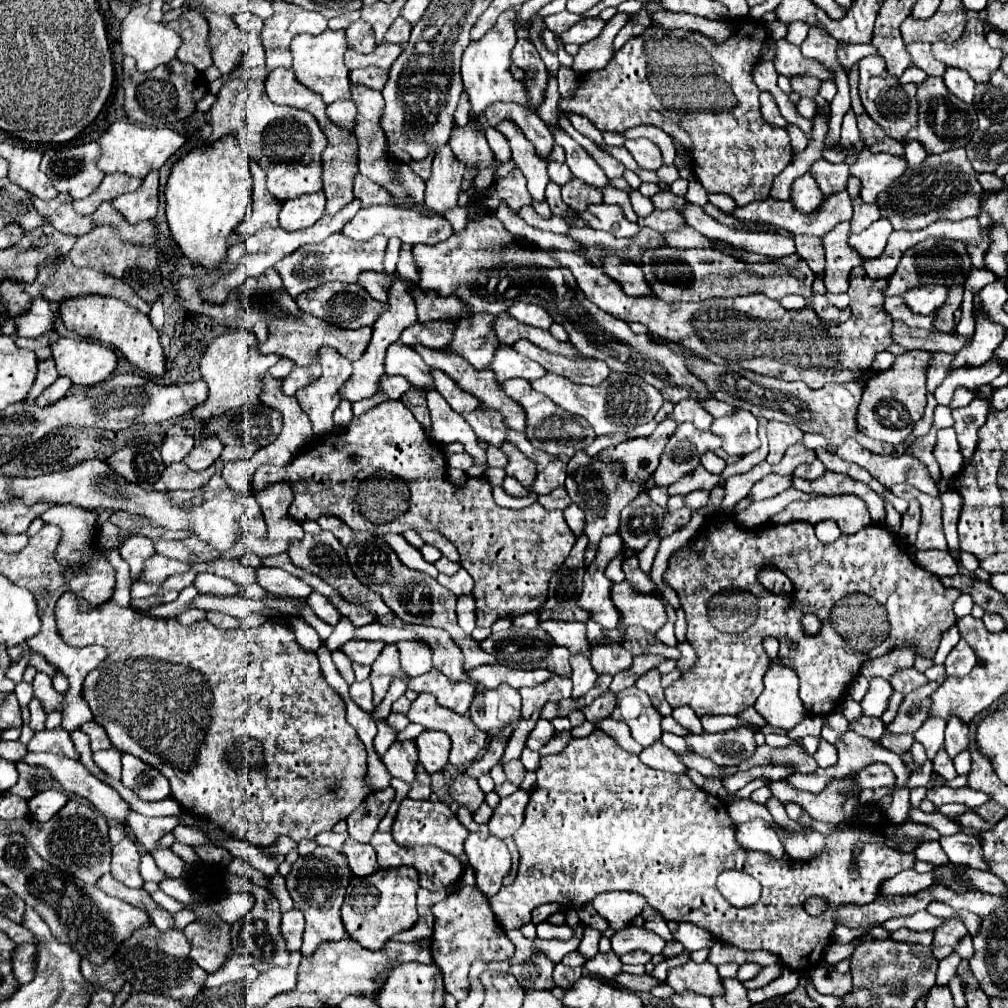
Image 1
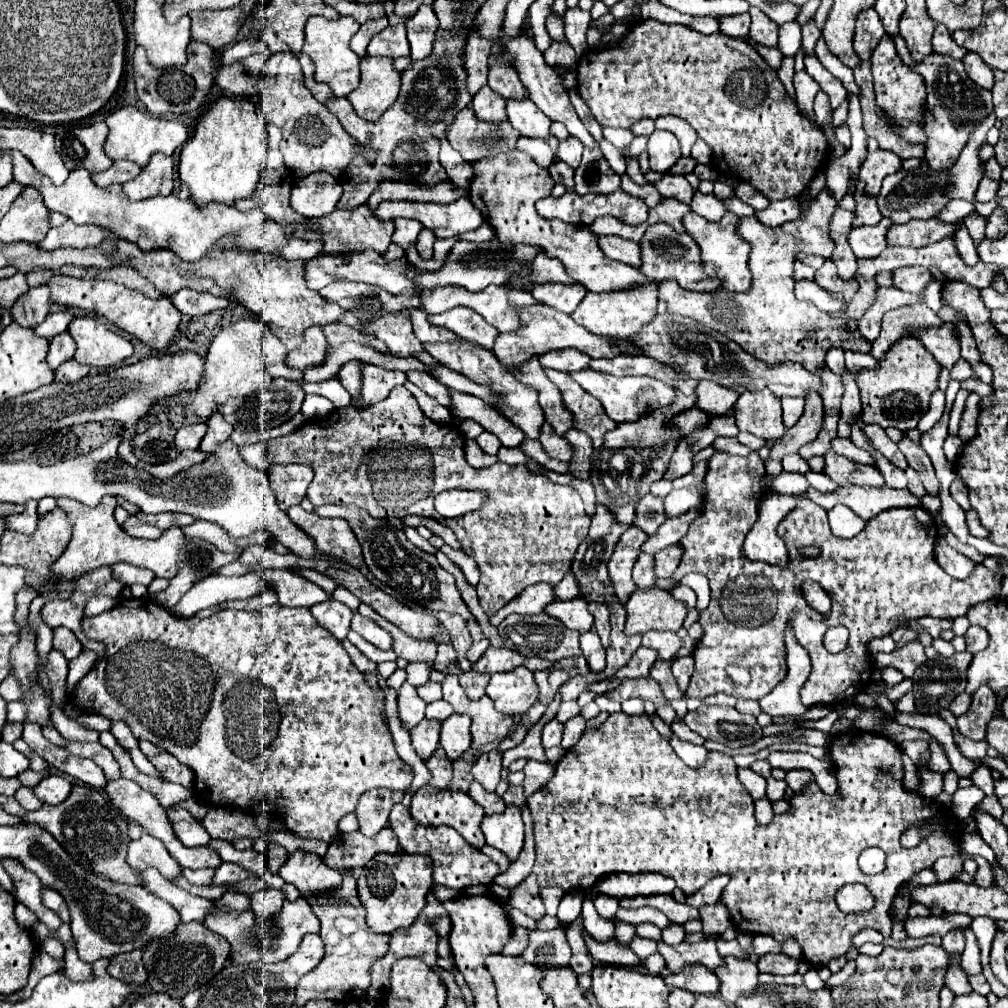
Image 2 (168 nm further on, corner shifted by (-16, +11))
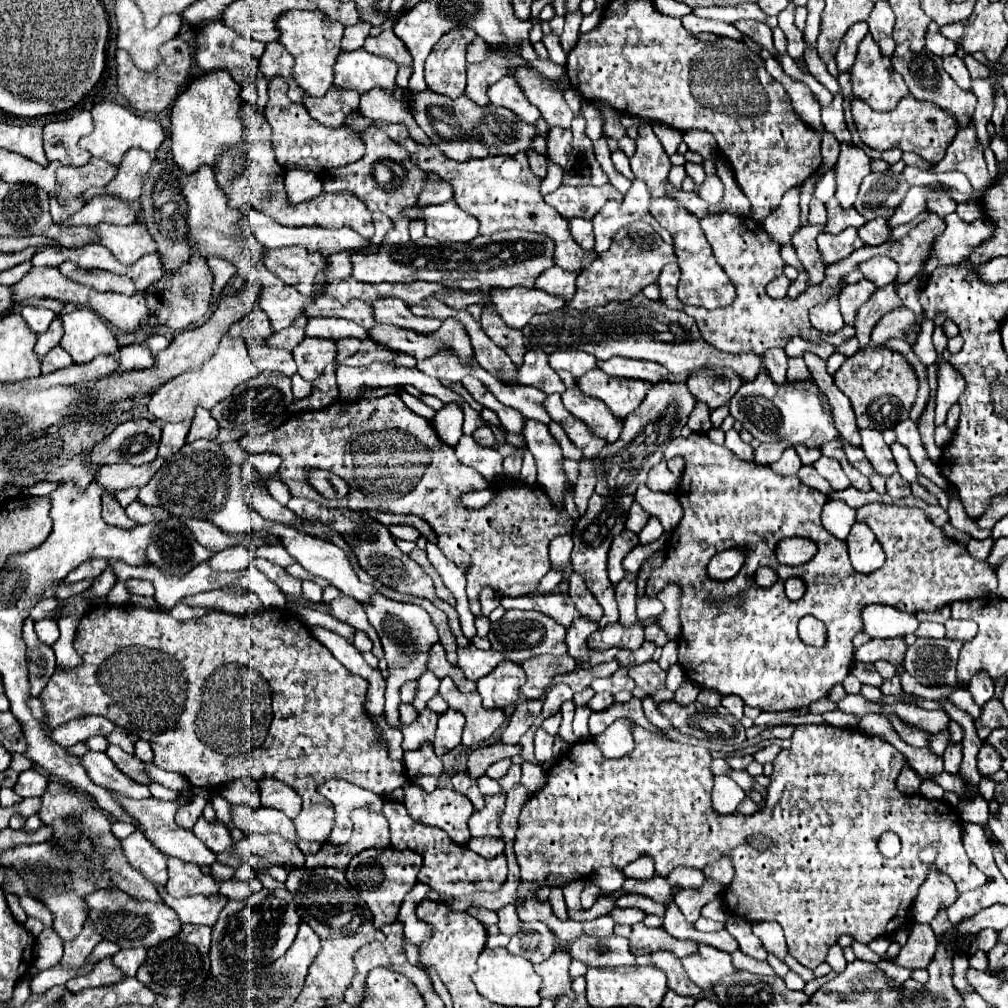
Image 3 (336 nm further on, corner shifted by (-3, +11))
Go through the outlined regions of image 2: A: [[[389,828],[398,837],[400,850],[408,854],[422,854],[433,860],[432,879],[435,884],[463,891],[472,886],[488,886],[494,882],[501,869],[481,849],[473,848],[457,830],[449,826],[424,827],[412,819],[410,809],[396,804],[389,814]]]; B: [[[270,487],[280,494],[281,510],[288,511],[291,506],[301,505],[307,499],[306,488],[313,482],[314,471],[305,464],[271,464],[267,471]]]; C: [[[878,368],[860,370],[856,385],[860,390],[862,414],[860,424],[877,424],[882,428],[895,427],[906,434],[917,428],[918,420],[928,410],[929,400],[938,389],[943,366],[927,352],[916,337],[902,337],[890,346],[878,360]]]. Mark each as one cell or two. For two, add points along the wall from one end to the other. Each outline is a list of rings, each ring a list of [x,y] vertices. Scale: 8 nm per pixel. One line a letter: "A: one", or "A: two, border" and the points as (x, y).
A: one
B: one
C: one

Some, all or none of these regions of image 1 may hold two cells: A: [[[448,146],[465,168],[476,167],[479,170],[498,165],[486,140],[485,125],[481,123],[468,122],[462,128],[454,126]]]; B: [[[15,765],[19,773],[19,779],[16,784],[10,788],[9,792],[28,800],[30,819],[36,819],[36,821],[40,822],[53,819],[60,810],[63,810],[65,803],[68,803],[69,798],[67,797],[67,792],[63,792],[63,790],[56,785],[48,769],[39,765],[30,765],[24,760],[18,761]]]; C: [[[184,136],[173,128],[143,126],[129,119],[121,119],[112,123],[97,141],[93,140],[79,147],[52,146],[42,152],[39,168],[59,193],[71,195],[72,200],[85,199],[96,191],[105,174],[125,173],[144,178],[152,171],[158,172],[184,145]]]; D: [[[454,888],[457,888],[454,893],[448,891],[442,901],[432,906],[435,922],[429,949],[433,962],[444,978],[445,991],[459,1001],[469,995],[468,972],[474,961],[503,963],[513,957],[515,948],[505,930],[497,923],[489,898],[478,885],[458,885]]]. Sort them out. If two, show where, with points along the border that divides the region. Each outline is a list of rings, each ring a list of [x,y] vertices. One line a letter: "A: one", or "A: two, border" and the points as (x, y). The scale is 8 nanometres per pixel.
A: one
B: two, border (57, 786), (38, 792), (28, 800)
C: two, border (97, 141), (100, 148), (97, 166), (105, 173)
D: one

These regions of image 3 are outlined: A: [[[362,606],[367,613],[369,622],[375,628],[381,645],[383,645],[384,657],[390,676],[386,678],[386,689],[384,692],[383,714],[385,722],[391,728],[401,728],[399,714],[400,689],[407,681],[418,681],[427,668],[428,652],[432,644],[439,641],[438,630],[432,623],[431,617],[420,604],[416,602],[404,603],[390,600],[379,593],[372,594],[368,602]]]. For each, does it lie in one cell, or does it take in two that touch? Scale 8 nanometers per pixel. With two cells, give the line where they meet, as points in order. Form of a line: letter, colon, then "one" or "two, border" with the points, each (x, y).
A: one

